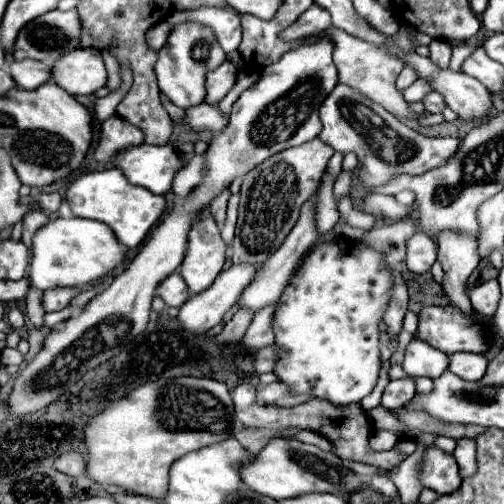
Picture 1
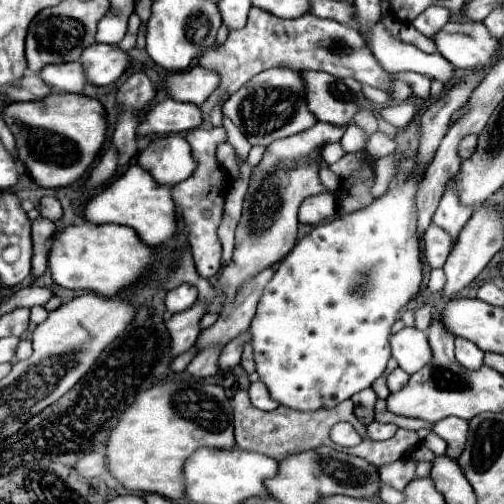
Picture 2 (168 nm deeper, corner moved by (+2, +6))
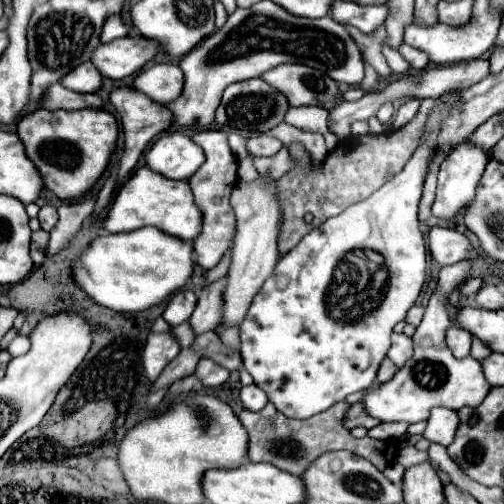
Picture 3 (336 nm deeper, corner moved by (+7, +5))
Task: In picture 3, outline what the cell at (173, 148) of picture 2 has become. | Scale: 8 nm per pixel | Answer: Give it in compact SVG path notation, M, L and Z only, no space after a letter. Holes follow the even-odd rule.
M182 133L160 137L144 155L146 167L168 179L188 179L204 163L202 149Z

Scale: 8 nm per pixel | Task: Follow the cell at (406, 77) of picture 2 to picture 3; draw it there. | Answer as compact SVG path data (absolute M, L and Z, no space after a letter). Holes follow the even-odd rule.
M382 25L378 31L370 33L370 35L364 35L360 31L356 31L356 27L346 27L348 33L356 39L360 51L362 51L362 57L378 71L378 75L386 81L392 79L392 71L382 55L382 45L388 43L388 33L386 33L386 27Z

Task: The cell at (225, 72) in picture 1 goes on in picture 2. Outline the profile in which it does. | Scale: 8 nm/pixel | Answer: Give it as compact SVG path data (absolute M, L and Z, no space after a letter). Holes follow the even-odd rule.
M191 66L189 70L181 70L181 74L167 72L163 84L173 100L191 102L199 106L219 86L219 76L211 70Z

